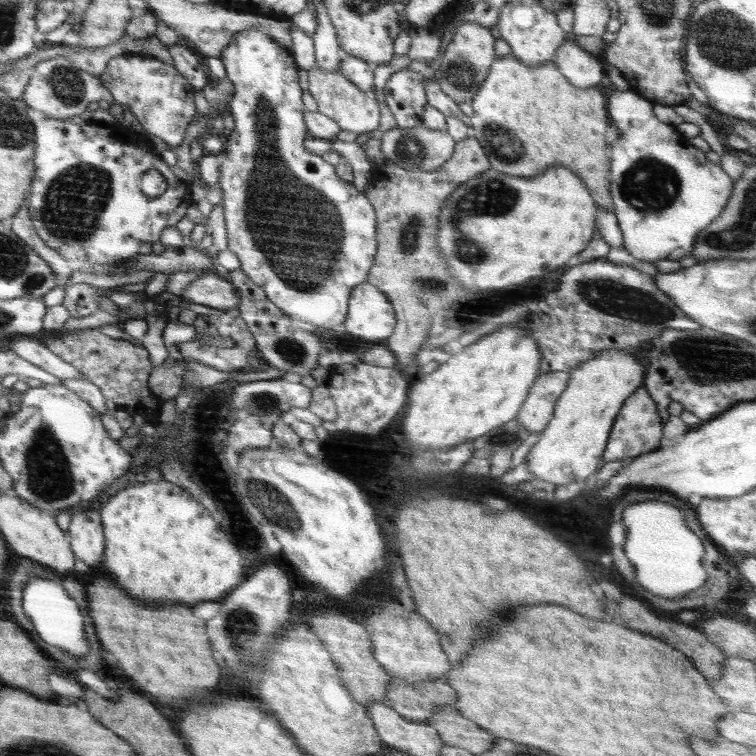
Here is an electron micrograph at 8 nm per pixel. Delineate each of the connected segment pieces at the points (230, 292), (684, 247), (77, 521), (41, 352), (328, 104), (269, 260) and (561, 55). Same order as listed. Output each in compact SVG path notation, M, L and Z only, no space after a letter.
M213 271L202 273L194 281L190 281L182 289L180 297L194 304L203 304L221 311L237 308L240 301L234 284Z
M628 89L616 90L607 101L609 118L620 132L609 148L611 168L608 177L624 248L630 256L644 262L681 260L691 254L698 233L720 216L728 204L735 181L722 170L720 164L708 160L702 150L692 146L689 138L678 132L676 127L660 121L647 98Z
M100 508L96 512L74 514L68 530L70 550L74 556L88 566L102 563L105 550L105 536L100 518Z
M14 336L9 340L9 348L24 360L40 366L43 371L46 370L61 380L86 378L84 373L81 373L72 364L62 360L48 347L44 346L39 337Z
M318 66L308 70L308 90L316 101L317 111L332 118L342 130L366 133L379 128L380 110L378 102L369 92L364 92L352 84L340 68L327 72Z
M250 28L240 30L232 36L228 47L222 52L221 60L224 63L227 78L233 84L233 95L229 100L230 112L234 118L234 129L227 132L226 144L220 152L222 163L220 163L220 177L218 186L222 191L222 208L224 209L224 220L228 234L228 249L230 249L240 261L240 269L244 271L264 292L266 296L280 310L287 315L301 321L314 324L319 327L330 328L334 325L344 324L348 315L348 303L352 289L367 280L368 273L374 266L374 258L377 252L376 240L376 213L371 202L356 190L351 182L338 177L334 165L322 159L322 156L309 152L304 147L304 140L309 138L308 129L304 124L305 106L302 100L302 88L298 82L299 68L296 65L292 52L277 46L262 30Z
M568 36L564 41L558 48L552 62L556 64L558 70L569 80L570 84L573 84L576 88L596 88L606 73L606 70L602 68L603 61L598 56L589 54L579 48L574 42L574 37Z

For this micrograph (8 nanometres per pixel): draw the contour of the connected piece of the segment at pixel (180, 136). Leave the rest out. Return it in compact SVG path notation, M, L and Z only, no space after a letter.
M123 54L112 58L106 69L99 76L102 86L113 96L114 102L128 108L142 124L145 130L145 138L161 138L168 146L175 148L184 140L188 125L196 118L196 107L194 105L194 88L184 75L171 68L167 68L164 62L144 55Z

